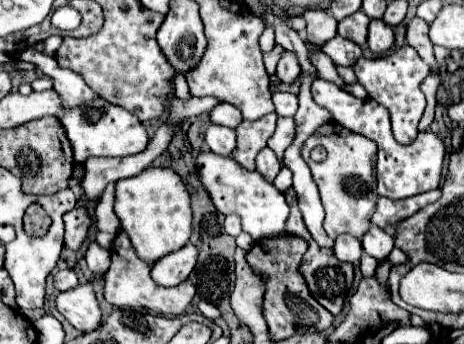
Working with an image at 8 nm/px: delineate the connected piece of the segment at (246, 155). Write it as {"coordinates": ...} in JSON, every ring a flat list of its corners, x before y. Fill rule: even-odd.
{"coordinates":[[276,113,264,115,264,119,258,121,242,121,236,127,236,149,232,151,232,157,244,165,246,169,254,169,254,159,262,147,266,147,266,141,272,137,276,127]]}

